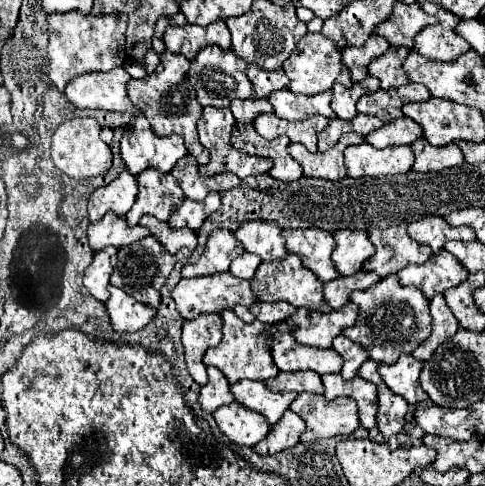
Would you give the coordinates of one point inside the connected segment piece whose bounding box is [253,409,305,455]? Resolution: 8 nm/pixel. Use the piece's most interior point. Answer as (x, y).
(285, 433)

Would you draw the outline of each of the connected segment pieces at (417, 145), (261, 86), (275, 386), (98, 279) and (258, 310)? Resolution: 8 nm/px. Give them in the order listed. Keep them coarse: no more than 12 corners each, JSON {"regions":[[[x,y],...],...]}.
{"regions":[[[425,139],[411,145],[413,171],[443,171],[463,163],[455,143],[431,147]],[[249,65],[247,77],[257,99],[285,89],[289,79],[283,71],[265,71]],[[313,371],[279,373],[265,381],[271,391],[323,393]],[[117,249],[95,253],[83,285],[97,301],[107,301]],[[259,303],[249,309],[261,323],[285,321],[289,303]]]}

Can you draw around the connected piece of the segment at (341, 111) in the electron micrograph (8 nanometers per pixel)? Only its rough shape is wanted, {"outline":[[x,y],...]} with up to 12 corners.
{"outline":[[365,77],[353,87],[335,85],[331,109],[339,119],[357,115],[357,101],[379,89],[379,79]]}

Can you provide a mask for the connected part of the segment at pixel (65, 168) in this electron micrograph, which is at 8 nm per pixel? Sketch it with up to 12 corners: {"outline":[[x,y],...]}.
{"outline":[[91,117],[59,125],[51,161],[73,179],[111,167]]}

